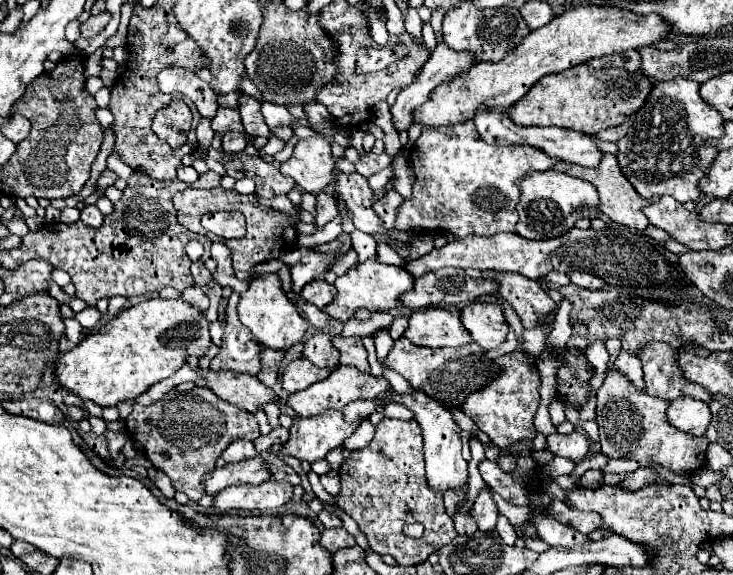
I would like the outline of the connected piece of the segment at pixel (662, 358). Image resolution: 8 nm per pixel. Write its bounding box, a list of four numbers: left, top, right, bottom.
[639,344,713,406]

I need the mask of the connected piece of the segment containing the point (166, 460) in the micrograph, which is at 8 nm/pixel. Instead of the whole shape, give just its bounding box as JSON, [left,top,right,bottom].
[125,386,261,500]

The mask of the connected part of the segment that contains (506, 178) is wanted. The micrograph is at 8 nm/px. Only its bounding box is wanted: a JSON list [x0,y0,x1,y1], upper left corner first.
[397,120,555,240]

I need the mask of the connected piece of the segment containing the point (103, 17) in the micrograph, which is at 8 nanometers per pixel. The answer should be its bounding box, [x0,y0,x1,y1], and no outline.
[81,10,109,38]

